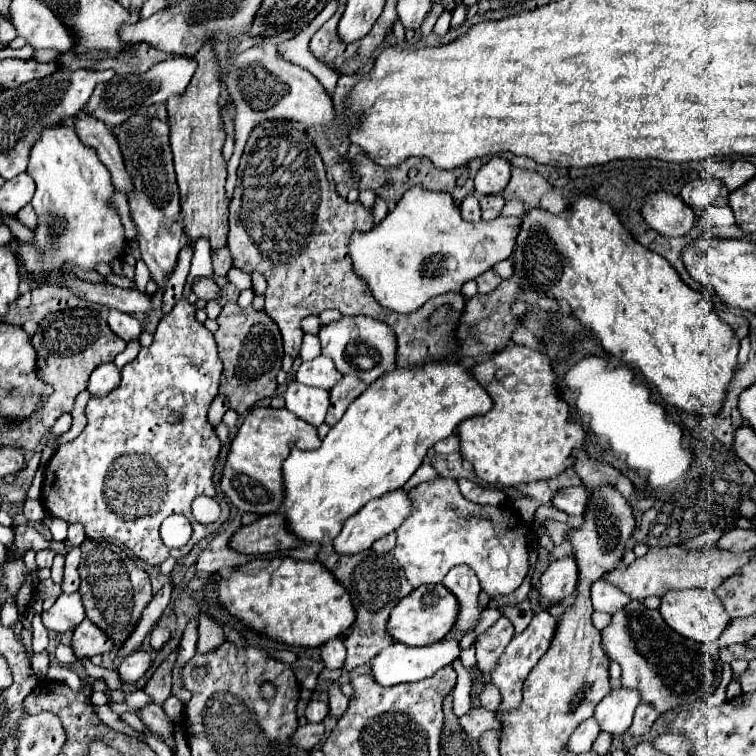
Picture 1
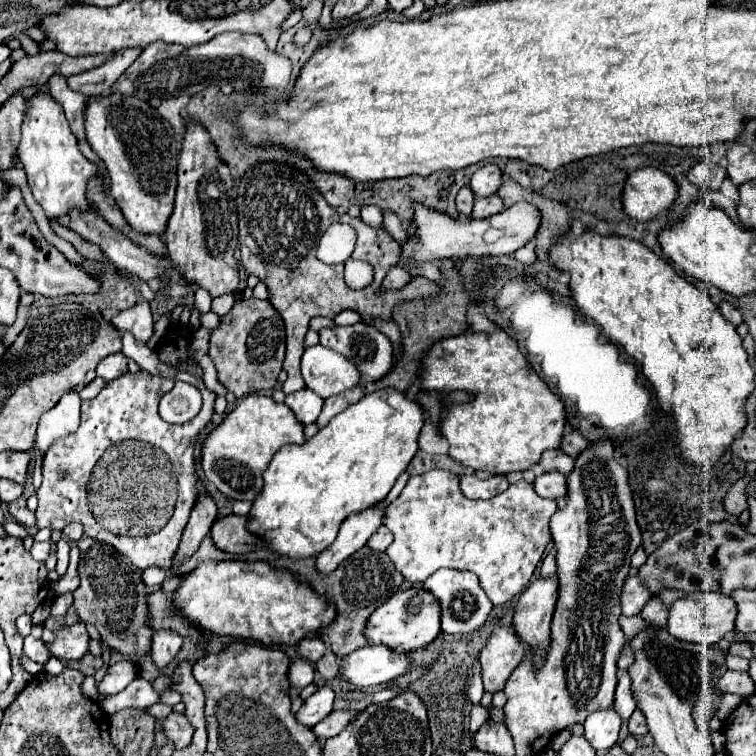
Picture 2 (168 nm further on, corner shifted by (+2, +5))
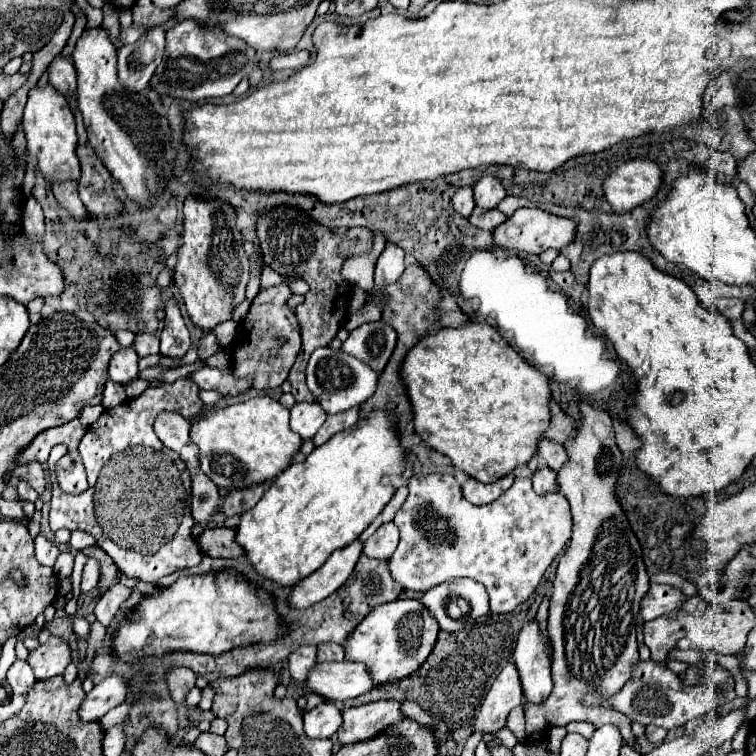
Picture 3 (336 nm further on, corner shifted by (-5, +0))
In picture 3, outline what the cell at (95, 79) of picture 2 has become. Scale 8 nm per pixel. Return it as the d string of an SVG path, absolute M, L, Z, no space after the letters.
M162 26L150 28L144 38L118 50L118 78L128 90L142 92L150 86L152 74L164 58L164 34Z

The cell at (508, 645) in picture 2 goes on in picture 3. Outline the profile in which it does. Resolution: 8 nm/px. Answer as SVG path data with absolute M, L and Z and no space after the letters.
M514 662L506 664L486 694L480 714L472 726L480 734L496 734L506 726L506 718L512 708L522 704L522 686Z

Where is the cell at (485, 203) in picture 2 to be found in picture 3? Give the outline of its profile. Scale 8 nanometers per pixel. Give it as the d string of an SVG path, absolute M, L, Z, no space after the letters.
M474 210L470 216L468 216L468 220L470 220L470 224L472 226L476 226L476 228L480 228L480 230L494 230L496 226L500 226L504 220L506 220L506 216L500 212L500 210Z

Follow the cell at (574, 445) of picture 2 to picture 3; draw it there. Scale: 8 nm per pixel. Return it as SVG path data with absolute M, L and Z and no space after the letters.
M558 412L558 414L552 414L552 422L550 422L550 428L546 432L546 438L558 442L558 444L564 444L568 440L568 436L572 434L576 422L566 416L564 412Z

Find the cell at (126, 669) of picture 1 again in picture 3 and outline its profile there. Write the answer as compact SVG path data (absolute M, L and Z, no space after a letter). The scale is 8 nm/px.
M112 674L100 684L96 684L92 692L86 694L78 710L78 716L82 722L98 722L108 710L126 702L126 696L128 696L128 684L118 674Z

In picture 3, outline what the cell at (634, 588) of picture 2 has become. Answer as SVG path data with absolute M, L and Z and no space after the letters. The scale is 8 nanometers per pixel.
M650 584L650 590L642 600L640 616L642 616L644 622L654 620L654 618L658 618L662 614L670 614L674 610L680 610L684 600L686 600L684 594L680 594L680 590L676 586Z

